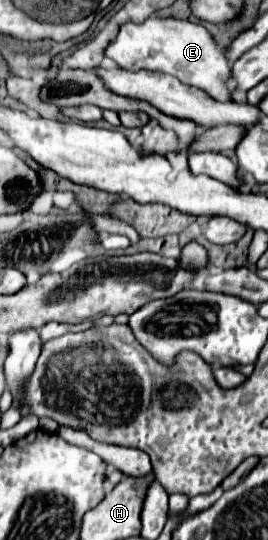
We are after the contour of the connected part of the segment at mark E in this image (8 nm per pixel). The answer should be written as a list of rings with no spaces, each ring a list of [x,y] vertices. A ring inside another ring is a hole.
[[[147,18],[143,24],[123,24],[117,38],[105,50],[107,58],[111,58],[117,66],[125,66],[125,70],[153,70],[175,76],[179,82],[205,90],[215,100],[233,100],[233,80],[231,80],[231,66],[225,56],[225,48],[221,48],[213,34],[203,24],[193,24],[189,20],[179,18]]]

